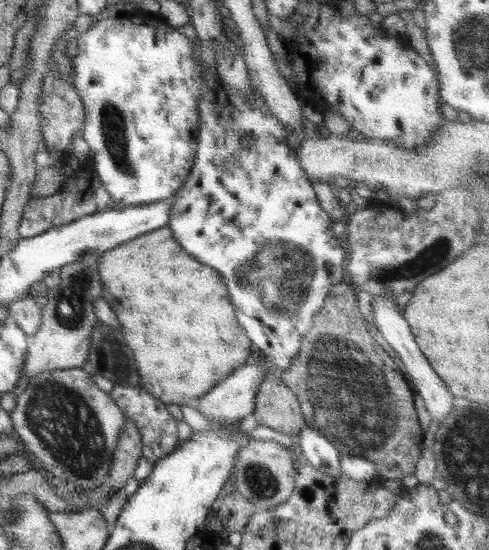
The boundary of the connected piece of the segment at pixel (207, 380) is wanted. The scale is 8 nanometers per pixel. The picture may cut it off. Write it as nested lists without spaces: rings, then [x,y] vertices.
[[[168,226],[139,235],[104,252],[98,261],[98,270],[105,297],[109,303],[112,301],[112,310],[124,329],[124,339],[134,351],[140,369],[139,384],[152,397],[165,404],[186,405],[208,393],[249,359],[251,342],[236,320],[222,274],[186,252]]]

